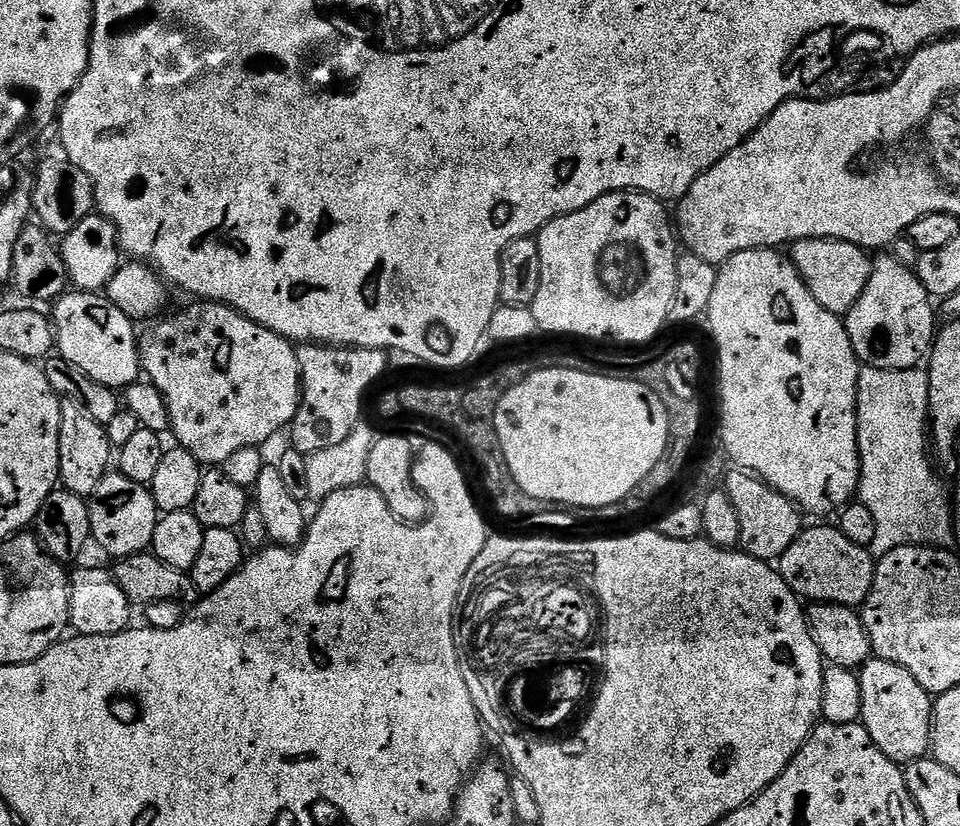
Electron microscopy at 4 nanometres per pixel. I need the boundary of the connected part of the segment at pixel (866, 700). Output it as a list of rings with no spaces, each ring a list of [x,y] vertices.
[[[869,658],[858,675],[862,686],[859,723],[863,724],[870,738],[874,738],[874,746],[901,766],[925,759],[932,746],[934,700],[922,686],[918,686],[918,678],[914,678],[910,670],[879,658]]]

